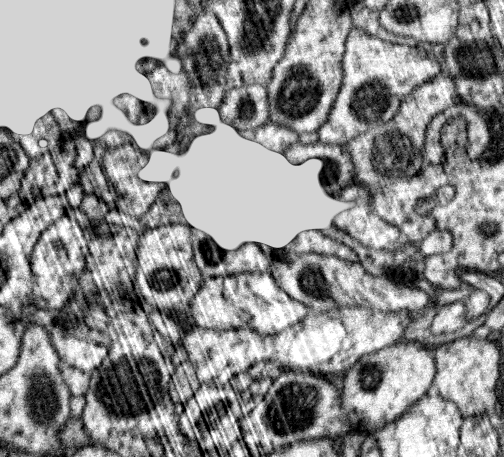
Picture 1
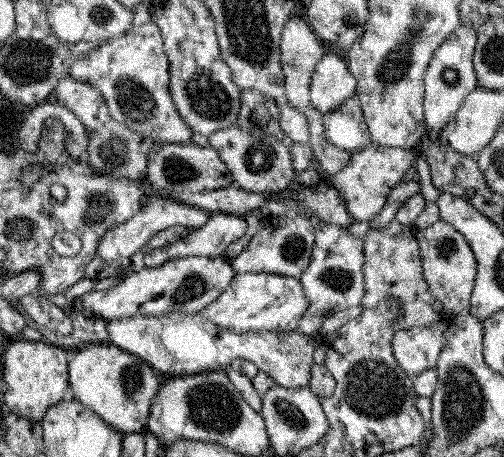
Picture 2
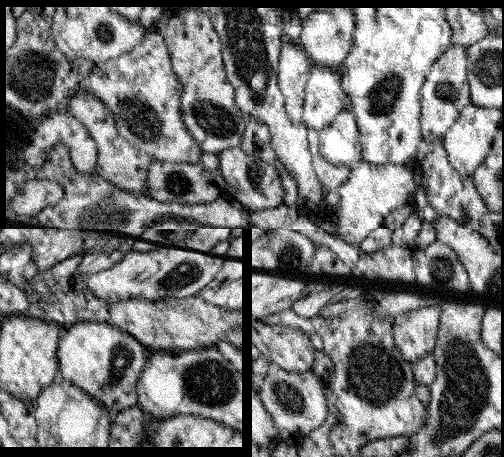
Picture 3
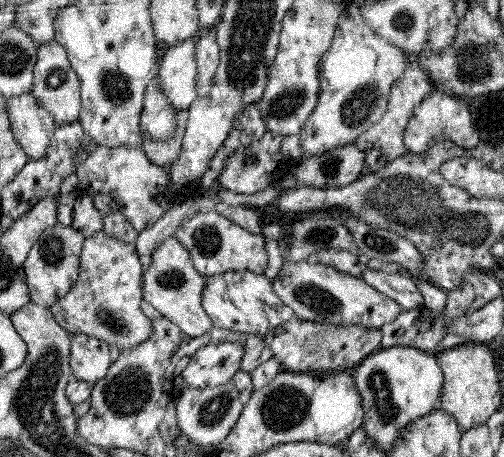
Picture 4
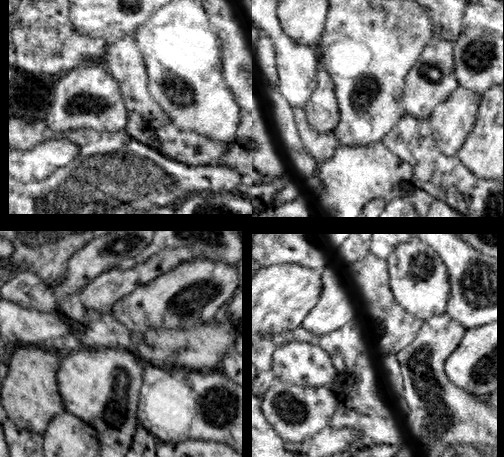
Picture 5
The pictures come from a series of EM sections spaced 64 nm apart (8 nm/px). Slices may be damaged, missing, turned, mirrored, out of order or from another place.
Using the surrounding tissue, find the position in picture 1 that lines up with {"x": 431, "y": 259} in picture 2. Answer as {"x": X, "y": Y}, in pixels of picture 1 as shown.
{"x": 72, "y": 259}

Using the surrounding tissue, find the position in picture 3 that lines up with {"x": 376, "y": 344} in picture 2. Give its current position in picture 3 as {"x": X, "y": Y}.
{"x": 376, "y": 323}

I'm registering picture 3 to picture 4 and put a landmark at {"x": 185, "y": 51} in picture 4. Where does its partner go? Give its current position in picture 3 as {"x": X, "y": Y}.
{"x": 313, "y": 70}

